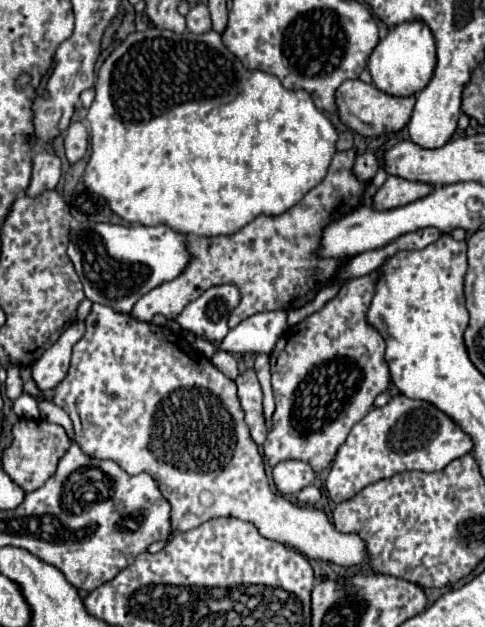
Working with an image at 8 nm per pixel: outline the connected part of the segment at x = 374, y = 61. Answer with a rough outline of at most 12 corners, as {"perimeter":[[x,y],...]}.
{"perimeter":[[411,20],[389,28],[367,68],[389,96],[433,78],[435,40]]}

